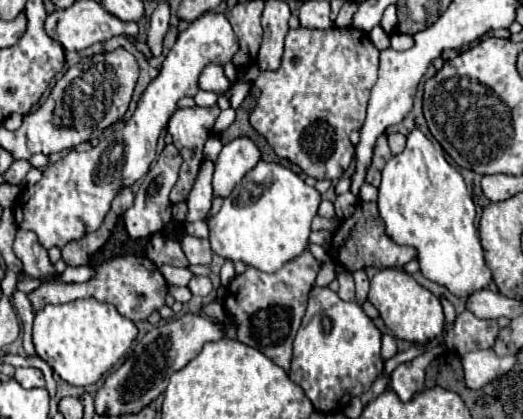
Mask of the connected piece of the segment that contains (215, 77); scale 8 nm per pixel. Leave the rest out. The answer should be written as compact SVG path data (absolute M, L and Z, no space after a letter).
M214 62L208 64L198 78L198 88L214 92L214 94L226 94L232 88L232 84L234 82L224 74L224 68Z

